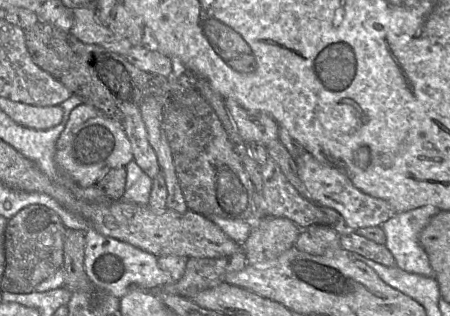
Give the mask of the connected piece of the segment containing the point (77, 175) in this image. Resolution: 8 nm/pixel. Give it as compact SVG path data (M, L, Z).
M80 103L69 114L56 142L55 162L59 170L80 187L96 184L109 170L125 167L133 160L132 147L122 121L104 115L92 105Z

